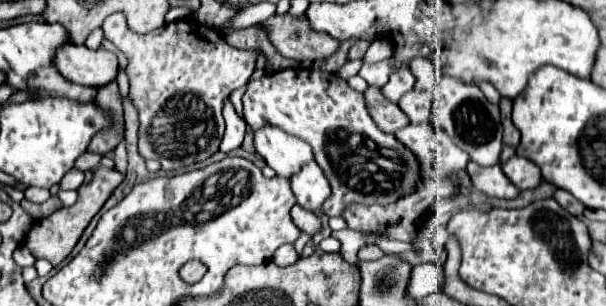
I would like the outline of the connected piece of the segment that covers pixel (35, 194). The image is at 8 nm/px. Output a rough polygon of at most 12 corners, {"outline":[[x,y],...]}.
{"outline":[[28,187],[24,197],[28,201],[42,203],[50,197],[48,189]]}

